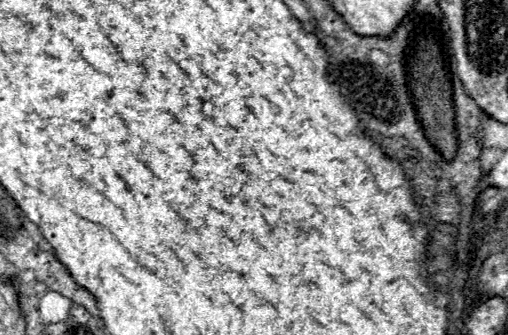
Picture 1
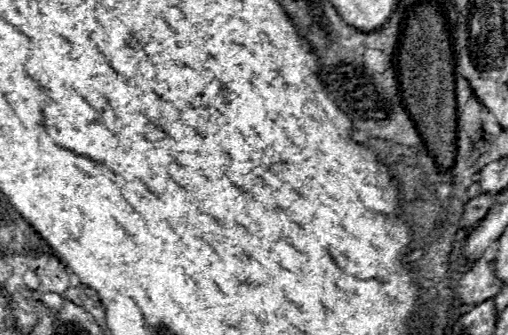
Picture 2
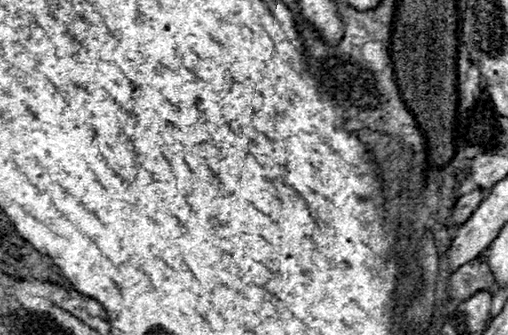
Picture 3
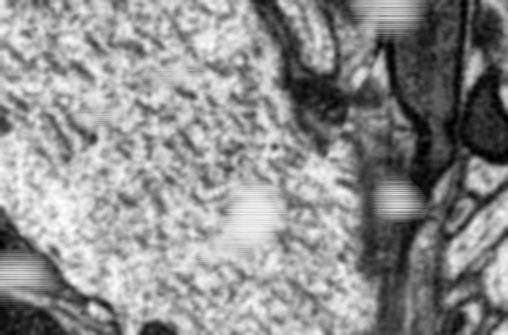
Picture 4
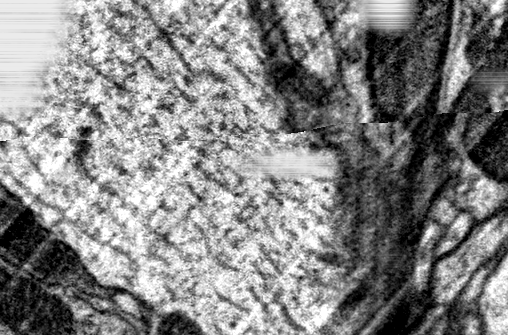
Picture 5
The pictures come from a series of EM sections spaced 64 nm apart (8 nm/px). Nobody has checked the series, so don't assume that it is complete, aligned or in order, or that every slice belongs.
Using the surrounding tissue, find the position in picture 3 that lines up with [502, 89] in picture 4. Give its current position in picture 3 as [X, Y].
[498, 88]

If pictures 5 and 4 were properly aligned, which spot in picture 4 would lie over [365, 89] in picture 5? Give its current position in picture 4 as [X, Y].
[381, 76]

